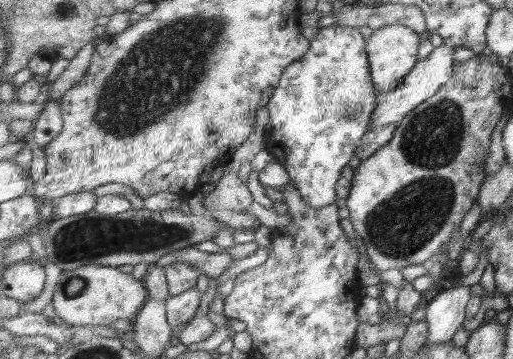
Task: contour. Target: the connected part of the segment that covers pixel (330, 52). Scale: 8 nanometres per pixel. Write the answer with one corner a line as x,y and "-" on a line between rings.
322,27
312,41
310,52
284,72
280,86
267,106
271,116
267,146
288,167
293,183
303,193
304,200
308,200
308,204
314,208
326,208
338,202
340,179
354,156
357,156
364,136
369,133
372,116
378,108
379,95
372,77
368,39
356,27

